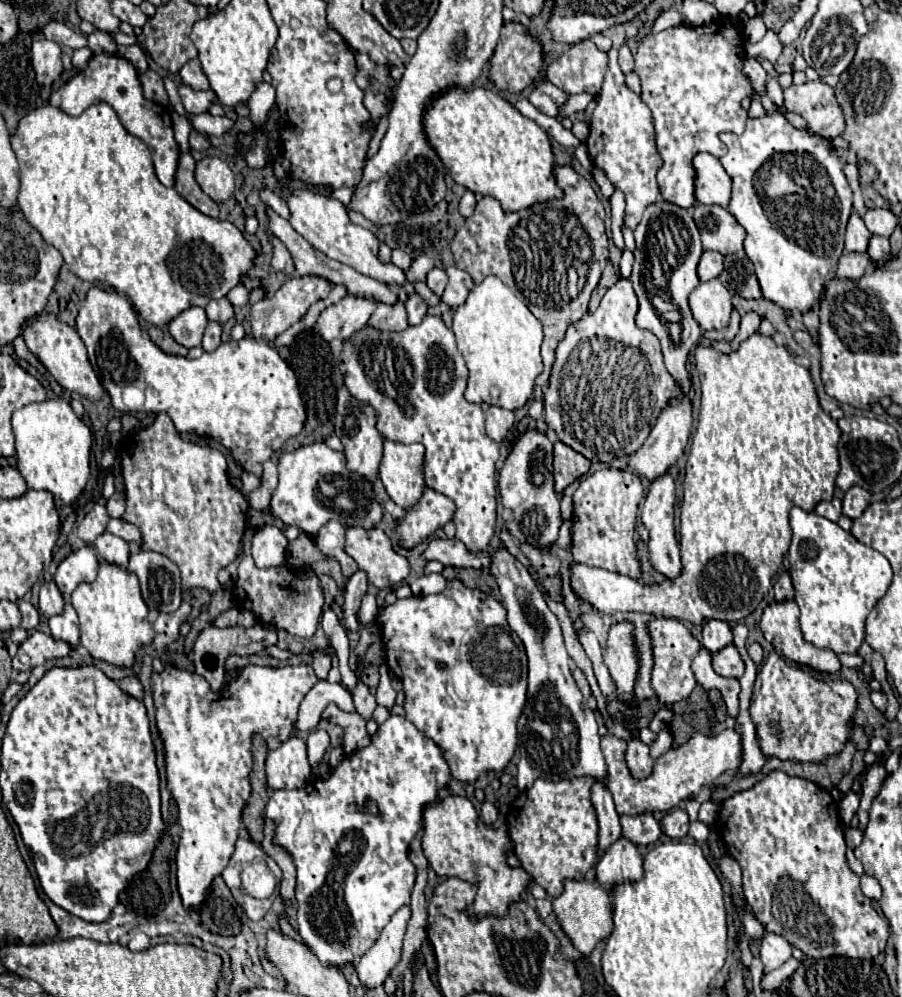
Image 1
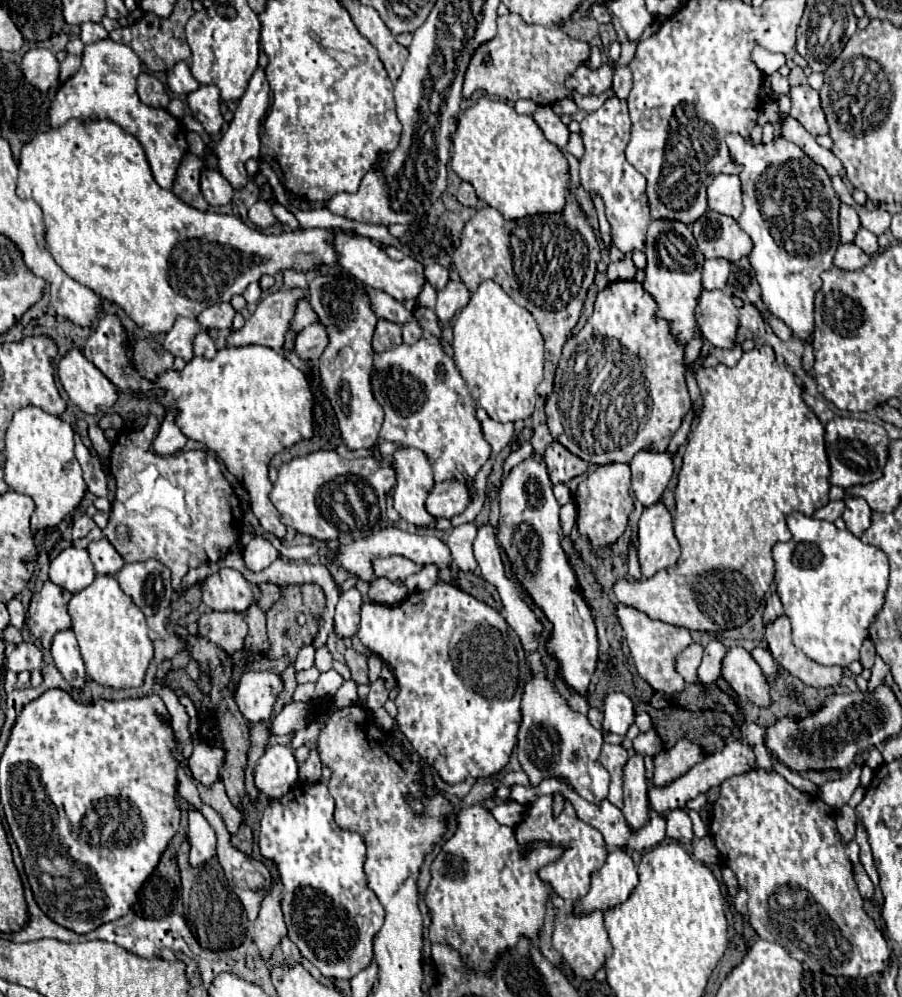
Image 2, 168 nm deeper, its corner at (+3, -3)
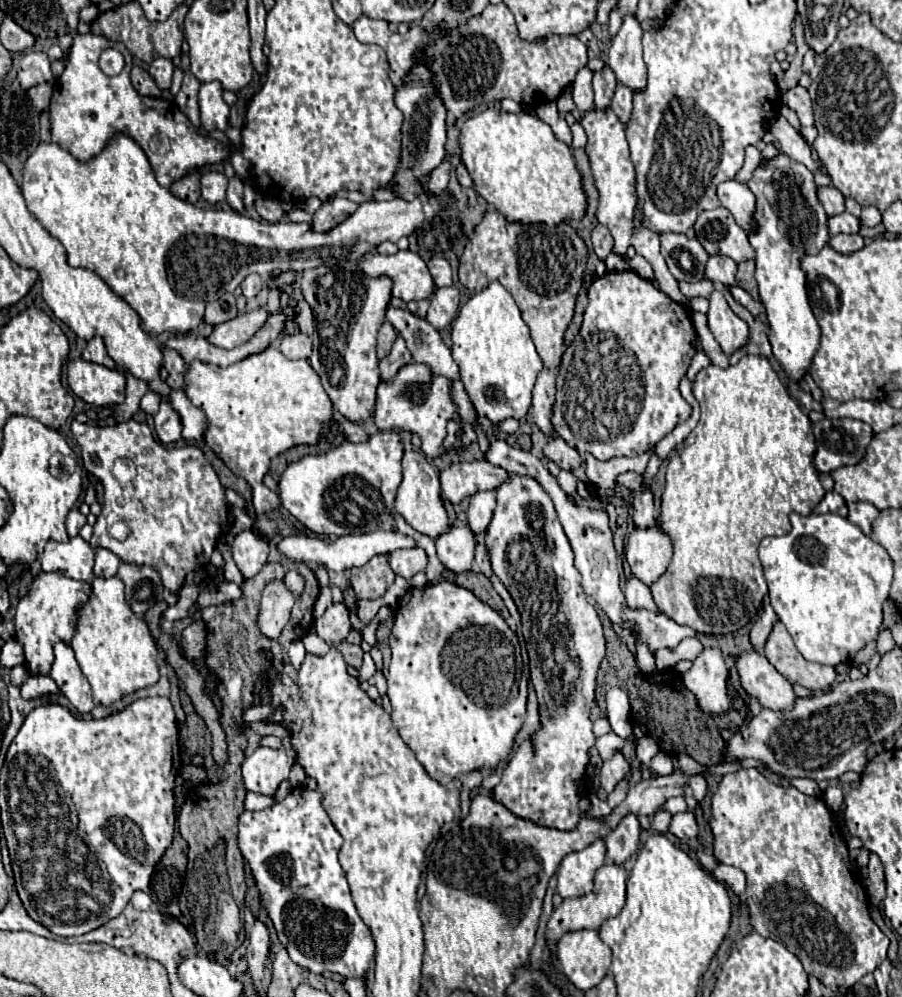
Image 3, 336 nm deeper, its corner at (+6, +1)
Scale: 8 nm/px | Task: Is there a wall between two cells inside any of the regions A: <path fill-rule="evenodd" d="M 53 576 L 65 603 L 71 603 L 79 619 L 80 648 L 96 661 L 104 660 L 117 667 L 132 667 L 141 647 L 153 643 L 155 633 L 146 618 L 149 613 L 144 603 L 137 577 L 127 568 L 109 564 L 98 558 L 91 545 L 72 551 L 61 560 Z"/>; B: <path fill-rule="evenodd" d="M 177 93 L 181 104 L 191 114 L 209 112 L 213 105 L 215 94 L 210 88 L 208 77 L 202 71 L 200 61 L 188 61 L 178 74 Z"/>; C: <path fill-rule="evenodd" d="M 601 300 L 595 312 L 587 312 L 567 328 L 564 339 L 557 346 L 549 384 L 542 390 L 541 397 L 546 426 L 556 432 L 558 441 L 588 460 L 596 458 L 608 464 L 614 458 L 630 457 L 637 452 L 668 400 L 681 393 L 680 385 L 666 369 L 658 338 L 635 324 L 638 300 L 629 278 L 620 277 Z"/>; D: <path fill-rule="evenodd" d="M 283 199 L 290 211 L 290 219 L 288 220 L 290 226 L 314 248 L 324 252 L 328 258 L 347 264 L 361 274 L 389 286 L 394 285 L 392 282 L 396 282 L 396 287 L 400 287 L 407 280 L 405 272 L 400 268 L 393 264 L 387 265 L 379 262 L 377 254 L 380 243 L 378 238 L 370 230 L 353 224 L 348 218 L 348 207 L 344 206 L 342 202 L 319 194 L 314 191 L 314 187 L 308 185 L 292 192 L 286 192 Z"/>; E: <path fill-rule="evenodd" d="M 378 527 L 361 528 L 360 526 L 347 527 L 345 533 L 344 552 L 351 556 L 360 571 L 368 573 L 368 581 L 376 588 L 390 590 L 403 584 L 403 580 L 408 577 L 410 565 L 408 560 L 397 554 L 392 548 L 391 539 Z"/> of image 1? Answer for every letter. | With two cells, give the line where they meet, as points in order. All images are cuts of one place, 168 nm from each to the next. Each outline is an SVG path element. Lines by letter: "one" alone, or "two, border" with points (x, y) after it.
A: two, border (100, 559), (95, 577), (89, 582), (81, 582), (71, 592), (69, 602)
B: two, border (179, 82), (186, 83), (196, 90), (210, 89)
C: one
D: one
E: one

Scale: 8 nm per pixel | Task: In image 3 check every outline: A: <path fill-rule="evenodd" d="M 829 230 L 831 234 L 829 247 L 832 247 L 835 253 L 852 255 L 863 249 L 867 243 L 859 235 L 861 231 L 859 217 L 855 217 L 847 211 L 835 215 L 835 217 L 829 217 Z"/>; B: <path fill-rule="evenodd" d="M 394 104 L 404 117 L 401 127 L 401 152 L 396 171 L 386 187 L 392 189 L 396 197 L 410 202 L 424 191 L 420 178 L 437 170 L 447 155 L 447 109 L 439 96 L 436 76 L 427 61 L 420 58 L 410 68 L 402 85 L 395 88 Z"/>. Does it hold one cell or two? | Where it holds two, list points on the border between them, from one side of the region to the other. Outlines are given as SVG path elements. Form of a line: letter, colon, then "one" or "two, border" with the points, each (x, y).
A: two, border (858, 234), (839, 232), (831, 235)
B: one

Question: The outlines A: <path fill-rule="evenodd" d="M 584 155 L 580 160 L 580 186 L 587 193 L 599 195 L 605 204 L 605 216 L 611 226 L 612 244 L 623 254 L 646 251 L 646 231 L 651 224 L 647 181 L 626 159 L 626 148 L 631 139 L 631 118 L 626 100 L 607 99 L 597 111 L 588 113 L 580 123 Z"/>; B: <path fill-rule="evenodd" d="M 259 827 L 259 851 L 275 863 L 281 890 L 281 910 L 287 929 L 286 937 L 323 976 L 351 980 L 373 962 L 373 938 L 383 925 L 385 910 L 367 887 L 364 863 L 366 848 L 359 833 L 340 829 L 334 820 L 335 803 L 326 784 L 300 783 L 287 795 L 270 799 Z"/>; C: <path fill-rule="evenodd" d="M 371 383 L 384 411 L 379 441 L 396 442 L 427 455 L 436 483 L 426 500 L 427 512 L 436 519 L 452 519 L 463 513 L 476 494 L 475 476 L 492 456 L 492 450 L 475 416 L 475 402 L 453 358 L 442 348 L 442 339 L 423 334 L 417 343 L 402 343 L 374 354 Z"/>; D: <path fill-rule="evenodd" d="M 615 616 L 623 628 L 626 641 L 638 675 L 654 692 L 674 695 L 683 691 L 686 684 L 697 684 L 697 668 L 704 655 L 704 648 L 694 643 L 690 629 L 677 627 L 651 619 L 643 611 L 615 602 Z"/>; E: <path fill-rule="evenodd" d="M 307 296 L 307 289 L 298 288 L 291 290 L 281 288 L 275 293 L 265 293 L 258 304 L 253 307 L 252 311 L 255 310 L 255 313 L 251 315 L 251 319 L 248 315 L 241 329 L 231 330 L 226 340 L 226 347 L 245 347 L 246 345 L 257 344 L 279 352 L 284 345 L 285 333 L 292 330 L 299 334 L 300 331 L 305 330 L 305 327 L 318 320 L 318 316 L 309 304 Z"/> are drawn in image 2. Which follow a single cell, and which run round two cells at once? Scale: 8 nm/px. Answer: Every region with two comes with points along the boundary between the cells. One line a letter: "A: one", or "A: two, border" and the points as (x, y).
A: one
B: one
C: two, border (436, 484), (442, 480), (454, 478), (473, 486)
D: two, border (693, 642), (687, 645), (673, 661), (676, 672), (686, 683)
E: two, border (306, 297), (302, 297), (296, 303), (290, 318), (290, 329)

